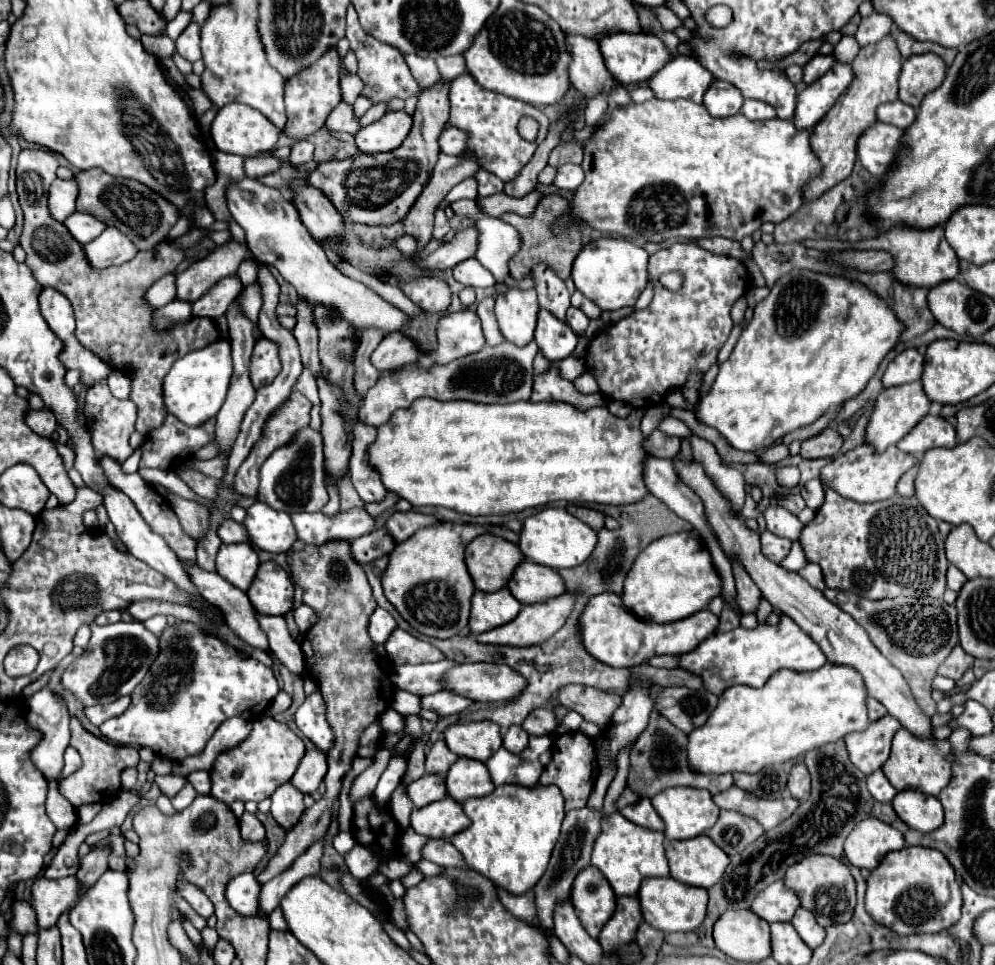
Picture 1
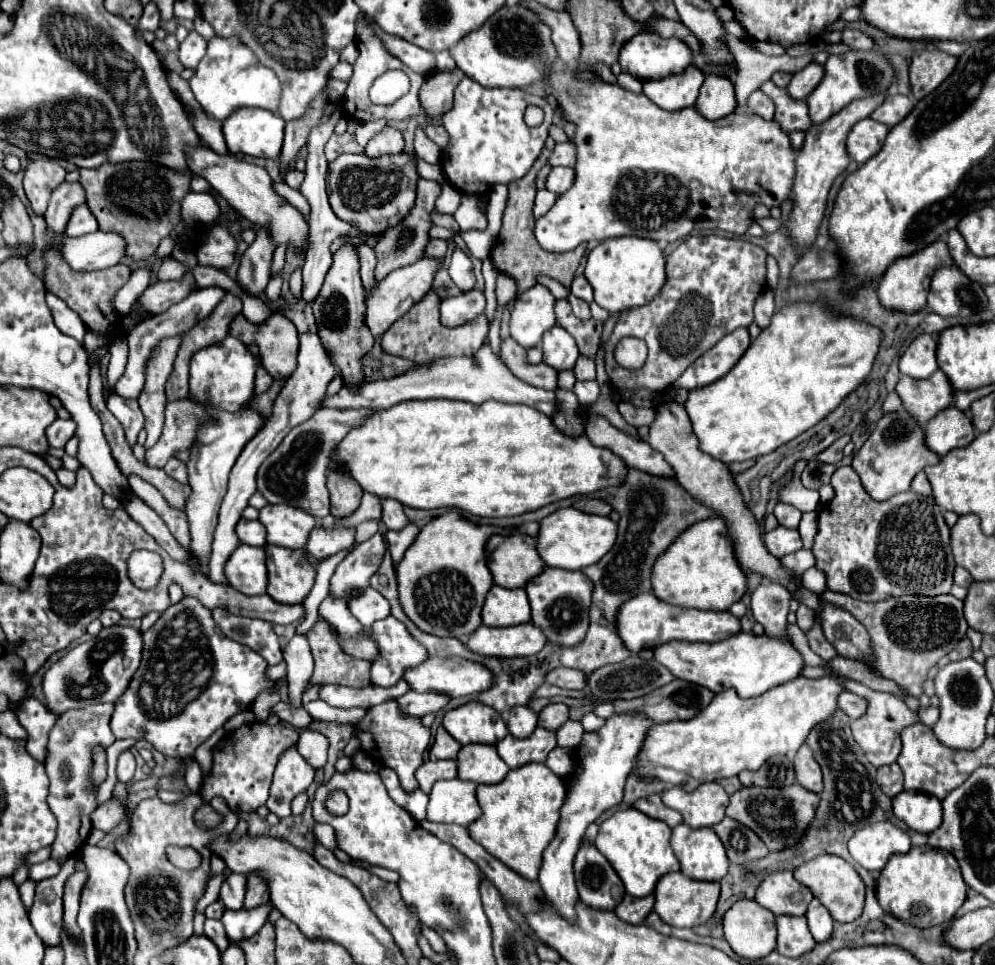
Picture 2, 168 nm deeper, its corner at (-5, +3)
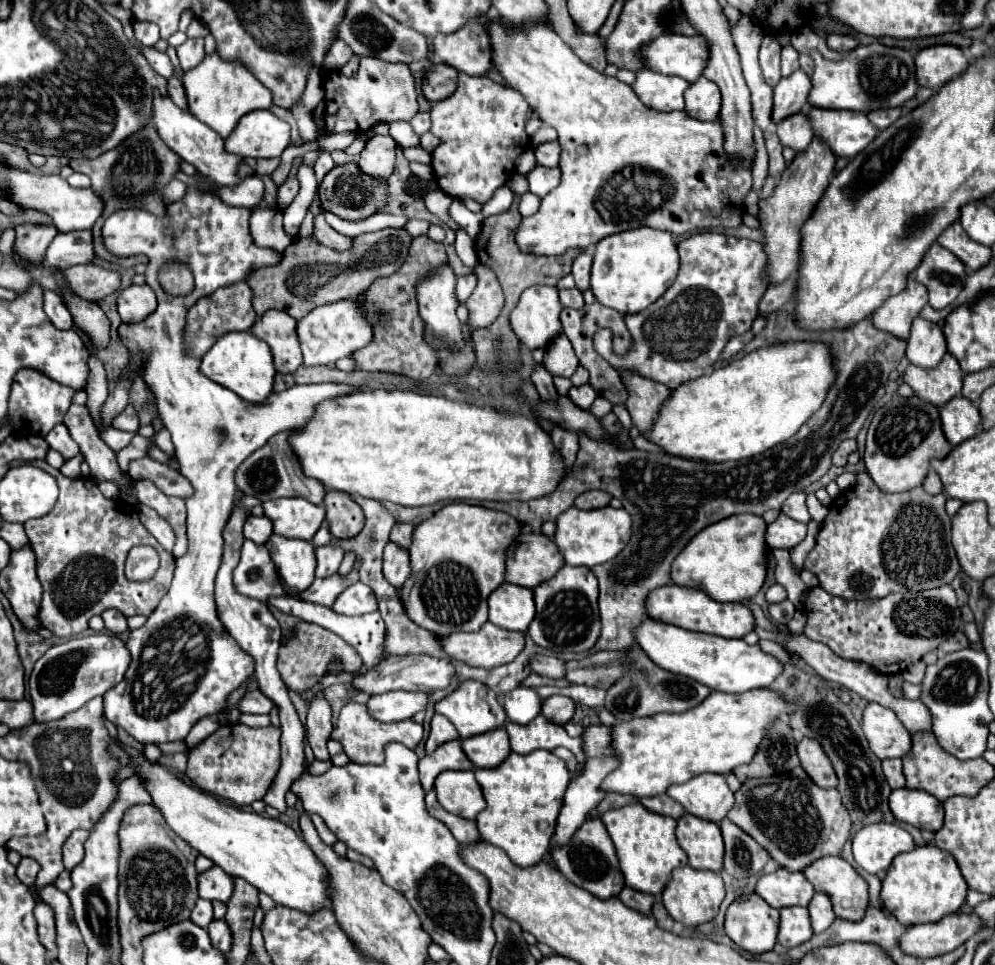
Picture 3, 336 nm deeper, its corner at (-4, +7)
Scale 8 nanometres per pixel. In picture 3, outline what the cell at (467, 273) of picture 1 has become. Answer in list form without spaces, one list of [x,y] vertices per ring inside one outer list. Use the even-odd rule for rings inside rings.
[[[476,272],[466,274],[466,276],[458,276],[456,298],[458,298],[460,304],[464,304],[464,302],[470,298],[470,294],[472,294],[474,288],[476,288],[476,284],[478,284],[478,276],[476,276]]]

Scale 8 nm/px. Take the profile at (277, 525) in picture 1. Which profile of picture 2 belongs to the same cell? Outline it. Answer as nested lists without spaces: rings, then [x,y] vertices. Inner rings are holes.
[[[267,504],[259,510],[259,522],[267,530],[267,544],[283,548],[303,548],[315,518],[289,504]]]

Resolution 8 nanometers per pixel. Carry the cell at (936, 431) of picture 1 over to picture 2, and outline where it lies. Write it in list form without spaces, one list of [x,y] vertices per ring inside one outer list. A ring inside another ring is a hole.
[[[949,406],[933,416],[925,426],[925,446],[943,456],[953,448],[963,448],[975,438],[975,428],[965,412]]]

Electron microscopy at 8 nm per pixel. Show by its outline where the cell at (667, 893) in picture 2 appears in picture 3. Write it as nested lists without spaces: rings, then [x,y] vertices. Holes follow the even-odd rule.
[[[690,866],[676,868],[672,872],[672,880],[662,892],[662,902],[668,910],[668,914],[676,920],[682,922],[684,926],[700,926],[716,918],[718,908],[724,900],[724,882],[718,872],[700,872]]]

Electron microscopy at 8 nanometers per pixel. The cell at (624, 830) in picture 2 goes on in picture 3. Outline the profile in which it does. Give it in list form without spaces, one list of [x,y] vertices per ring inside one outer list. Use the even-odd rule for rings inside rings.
[[[634,802],[634,804],[602,814],[602,822],[606,824],[608,834],[616,846],[620,870],[626,878],[628,888],[658,896],[670,882],[672,870],[688,864],[686,852],[676,842],[676,834],[674,834],[676,820],[674,818],[654,814],[646,810],[640,802]]]

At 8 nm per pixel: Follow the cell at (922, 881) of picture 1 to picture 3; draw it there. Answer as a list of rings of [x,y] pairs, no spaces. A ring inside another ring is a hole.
[[[916,846],[916,850],[898,854],[894,858],[886,878],[882,880],[882,904],[904,926],[938,922],[948,914],[960,912],[966,902],[966,880],[962,878],[952,854],[938,850],[936,846]]]

